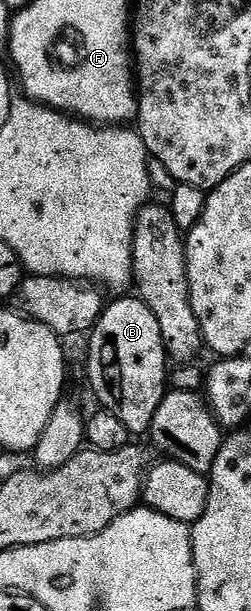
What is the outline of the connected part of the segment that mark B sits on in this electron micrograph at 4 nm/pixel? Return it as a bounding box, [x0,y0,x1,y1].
[89,297,168,433]

